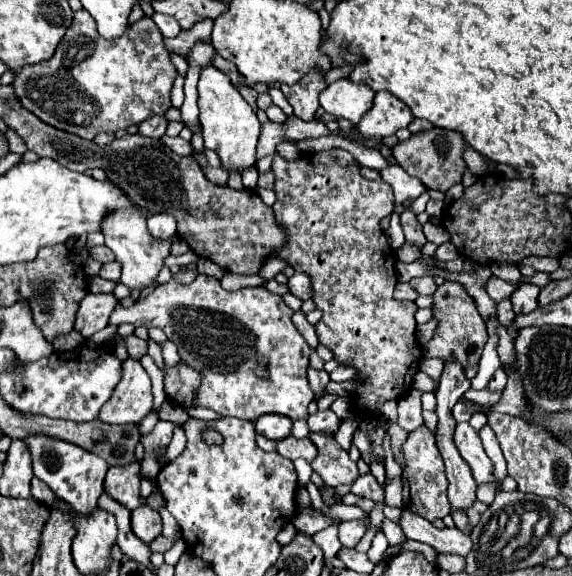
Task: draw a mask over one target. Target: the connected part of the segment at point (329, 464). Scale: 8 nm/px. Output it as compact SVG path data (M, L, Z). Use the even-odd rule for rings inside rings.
M309 434L309 438L313 440L313 444L317 446L319 454L317 458L311 462L313 470L323 478L323 482L327 486L341 486L341 484L347 484L347 486L353 486L355 480L359 478L359 468L357 468L357 462L353 462L349 458L349 452L339 448L337 454L333 454L327 444L333 440L333 438L327 438L323 434Z

